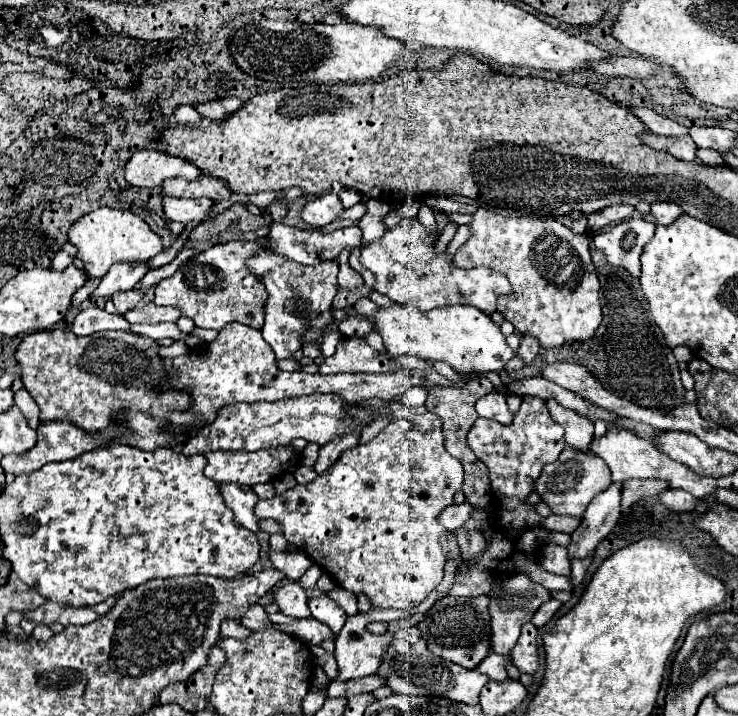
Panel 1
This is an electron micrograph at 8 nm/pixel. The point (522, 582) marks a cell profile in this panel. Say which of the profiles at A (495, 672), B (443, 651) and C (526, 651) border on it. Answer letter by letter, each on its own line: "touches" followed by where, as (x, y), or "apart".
A: touches (500, 652)
B: touches (490, 623)
C: touches (519, 635)

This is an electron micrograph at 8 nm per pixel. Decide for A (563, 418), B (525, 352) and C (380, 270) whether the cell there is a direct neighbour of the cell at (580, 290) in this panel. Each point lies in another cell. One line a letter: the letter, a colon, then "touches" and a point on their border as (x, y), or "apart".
A: apart
B: touches (533, 337)
C: touches (489, 269)

